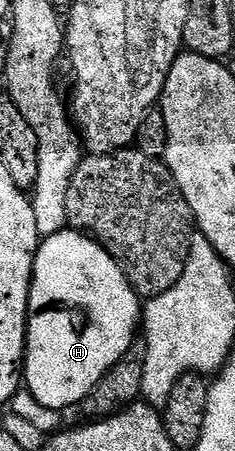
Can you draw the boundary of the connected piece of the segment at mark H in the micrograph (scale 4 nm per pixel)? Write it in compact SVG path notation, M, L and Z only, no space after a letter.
M63 230L57 232L55 236L45 237L38 245L38 253L34 255L34 277L30 283L30 297L28 298L28 318L26 319L26 359L24 361L24 384L25 387L40 402L40 406L67 410L73 404L81 405L89 396L91 390L124 358L134 345L136 331L140 328L140 297L134 293L134 288L126 280L126 275L122 273L122 267L109 256L102 245L97 240L73 230Z

